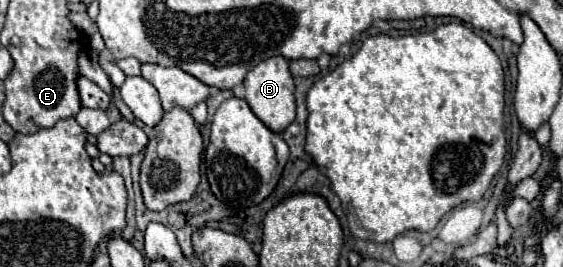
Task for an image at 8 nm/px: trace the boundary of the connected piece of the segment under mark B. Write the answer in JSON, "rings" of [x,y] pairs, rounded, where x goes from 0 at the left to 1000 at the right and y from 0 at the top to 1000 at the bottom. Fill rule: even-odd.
{"rings":[[[478,213],[471,228],[464,228],[456,251],[449,251],[435,303],[435,378],[442,386],[446,416],[485,491],[485,498],[499,498],[510,468],[520,461],[524,446],[524,318],[520,318],[520,288],[513,273],[513,236],[506,213]]]}

